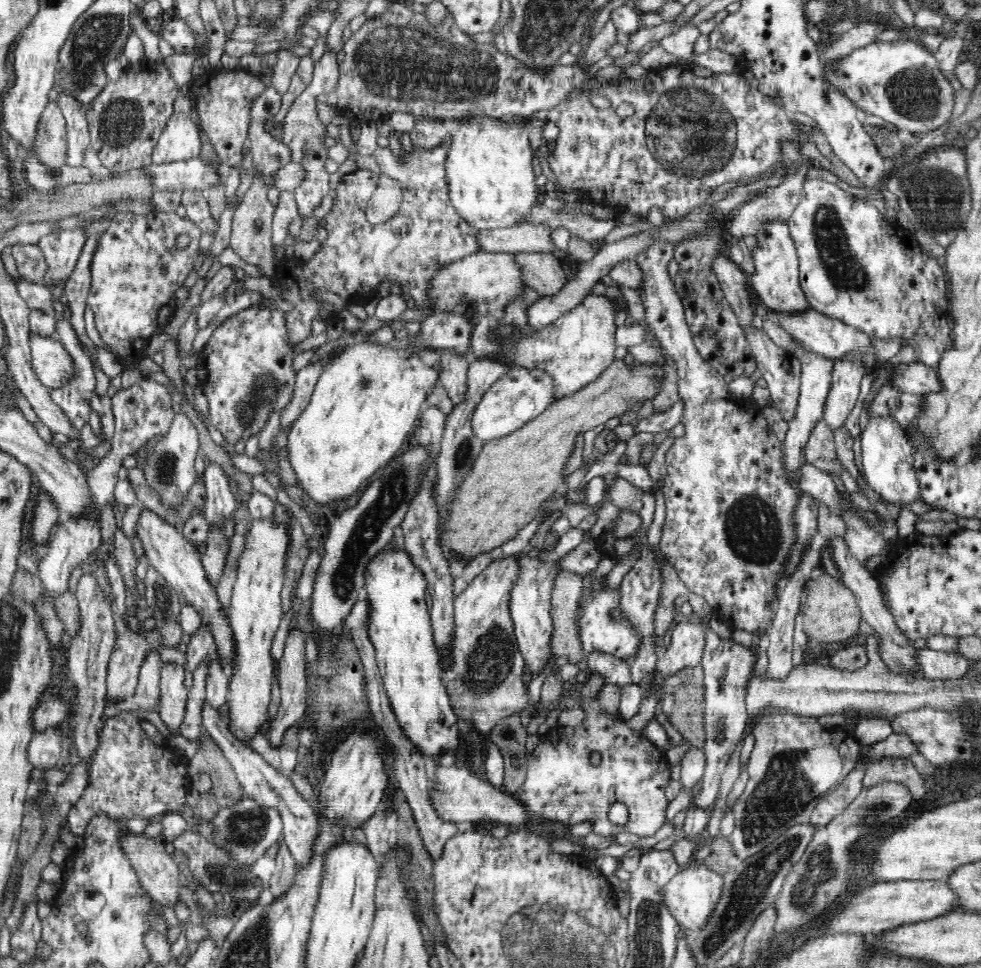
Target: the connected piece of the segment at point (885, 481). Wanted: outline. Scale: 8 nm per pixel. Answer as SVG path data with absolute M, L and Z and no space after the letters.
M890 416L871 418L861 434L861 455L868 486L886 503L907 505L920 495L920 484L915 471L915 453L904 428Z

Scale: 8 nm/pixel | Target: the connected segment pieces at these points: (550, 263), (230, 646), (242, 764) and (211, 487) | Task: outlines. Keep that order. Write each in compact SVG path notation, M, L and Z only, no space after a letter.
M553 252L511 253L521 268L523 282L536 289L542 296L551 297L565 285L566 274L560 265L559 256Z
M142 509L135 526L135 532L140 538L142 548L154 567L179 595L186 598L186 602L202 614L202 624L209 626L214 638L214 646L218 659L222 661L222 667L233 670L233 658L235 657L235 642L230 629L227 610L219 603L216 586L212 586L205 577L205 568L202 566L201 553L198 549L178 531L177 527L166 522L157 512Z
M207 700L203 704L201 713L203 728L210 733L226 759L230 761L238 782L243 788L244 796L252 797L261 807L275 808L279 812L283 822L284 840L294 856L295 866L304 868L306 864L310 864L314 856L314 842L318 838L317 813L314 813L310 803L298 793L291 781L286 779L280 770L272 767L257 751L231 734L229 726L226 725L226 719L221 720L218 711Z
M210 463L203 472L206 484L206 505L203 508L209 531L221 527L221 522L236 510L237 501L229 486L229 476L216 463Z

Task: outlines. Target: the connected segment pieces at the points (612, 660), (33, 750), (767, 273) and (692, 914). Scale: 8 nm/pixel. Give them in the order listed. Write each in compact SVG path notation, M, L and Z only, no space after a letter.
M604 651L589 652L587 664L590 673L600 674L606 683L616 684L620 689L632 682L630 666L612 654L606 654Z
M57 726L36 732L27 746L27 757L36 769L52 768L60 761L62 754L62 737Z
M783 220L762 224L762 230L754 234L757 247L750 252L754 259L755 272L751 287L763 304L776 314L794 314L810 310L810 303L800 287L799 260L794 241L789 233L789 226Z
M686 868L666 884L663 888L664 904L668 905L679 926L698 932L706 924L722 896L724 879L708 868Z

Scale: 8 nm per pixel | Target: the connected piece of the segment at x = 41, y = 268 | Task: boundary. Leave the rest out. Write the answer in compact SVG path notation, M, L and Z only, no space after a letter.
M14 244L12 255L19 275L28 282L42 283L47 271L47 262L42 249L36 244Z

